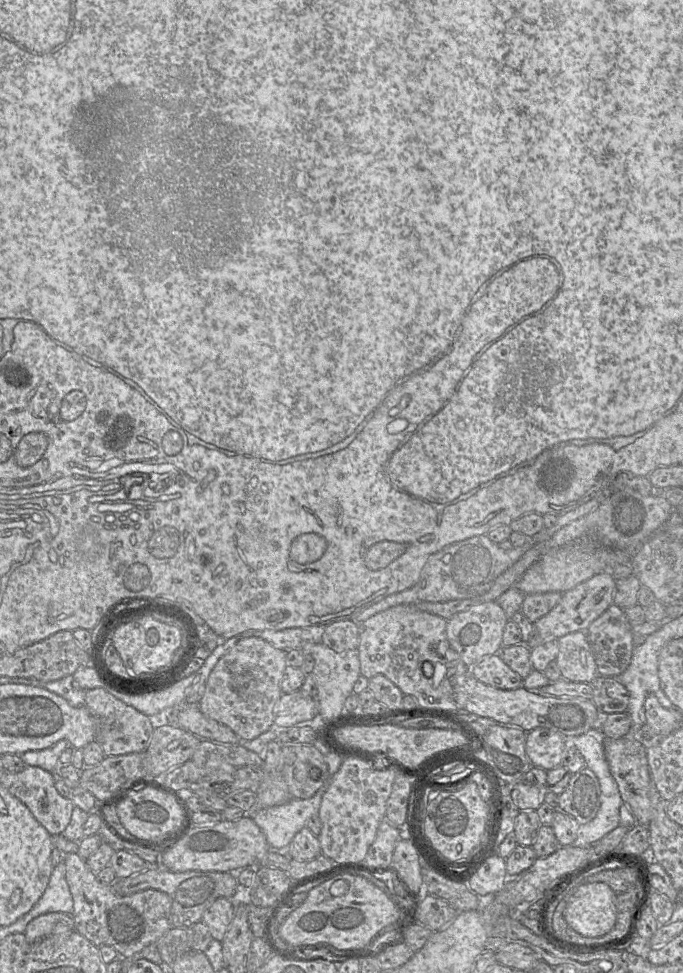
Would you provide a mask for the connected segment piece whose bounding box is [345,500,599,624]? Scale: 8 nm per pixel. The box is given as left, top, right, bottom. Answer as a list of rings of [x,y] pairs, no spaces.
[[[591,500],[585,505],[579,507],[578,509],[575,509],[573,511],[570,511],[560,517],[558,517],[558,520],[556,524],[551,528],[543,528],[540,532],[535,534],[532,537],[528,537],[528,540],[522,547],[516,547],[512,550],[503,550],[499,547],[498,544],[492,542],[489,537],[485,534],[474,536],[459,542],[452,543],[446,547],[444,547],[442,550],[438,551],[437,553],[433,554],[426,562],[424,568],[422,569],[421,575],[418,579],[418,581],[415,583],[414,586],[394,594],[391,594],[387,596],[386,598],[382,599],[381,601],[365,608],[361,612],[359,612],[354,618],[345,619],[345,620],[354,620],[357,624],[363,623],[371,616],[382,612],[384,610],[387,610],[391,607],[401,605],[401,604],[413,604],[413,603],[421,603],[421,602],[446,602],[450,600],[456,600],[456,599],[466,599],[466,598],[472,598],[474,596],[479,596],[484,593],[486,593],[491,586],[493,585],[494,581],[502,574],[504,573],[509,567],[511,567],[515,562],[517,562],[522,555],[530,549],[533,545],[536,543],[547,543],[551,537],[559,531],[562,527],[568,525],[569,523],[587,515],[594,509],[596,509],[599,506],[599,503],[597,500]]]

